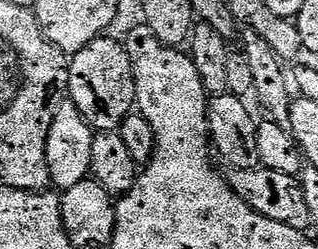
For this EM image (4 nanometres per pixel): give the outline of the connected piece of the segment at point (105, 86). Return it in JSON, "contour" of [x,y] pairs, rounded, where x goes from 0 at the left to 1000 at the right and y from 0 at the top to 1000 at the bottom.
{"contour":[[[330,137],[274,177],[223,229],[214,265],[211,382],[302,530],[368,526],[428,418],[428,317],[399,189],[346,149]]]}

